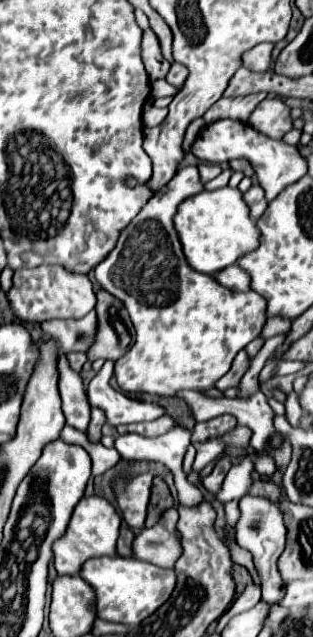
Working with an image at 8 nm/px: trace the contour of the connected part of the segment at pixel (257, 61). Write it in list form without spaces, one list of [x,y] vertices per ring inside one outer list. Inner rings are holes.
[[[261,43],[253,49],[249,49],[241,57],[241,63],[243,63],[243,67],[247,67],[251,71],[267,71],[271,65],[271,51],[273,51],[273,43]]]

